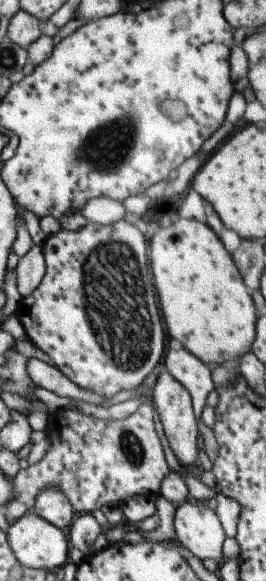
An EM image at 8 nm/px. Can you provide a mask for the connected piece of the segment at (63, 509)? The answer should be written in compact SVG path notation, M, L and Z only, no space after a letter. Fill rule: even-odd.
M48 486L39 495L34 510L39 516L47 519L51 524L58 526L65 532L70 530L72 522L77 516L65 493L61 492L57 487Z

